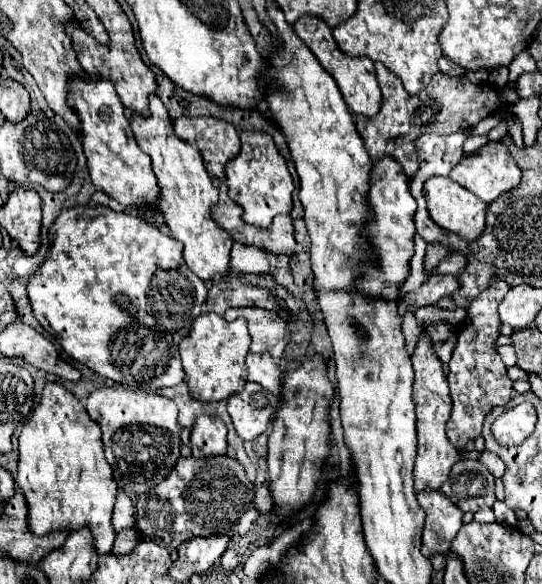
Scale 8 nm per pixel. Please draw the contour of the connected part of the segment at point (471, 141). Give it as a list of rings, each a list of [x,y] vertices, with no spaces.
[[[468,136],[464,142],[464,154],[472,154],[472,152],[480,150],[486,142],[488,142],[486,136]]]

